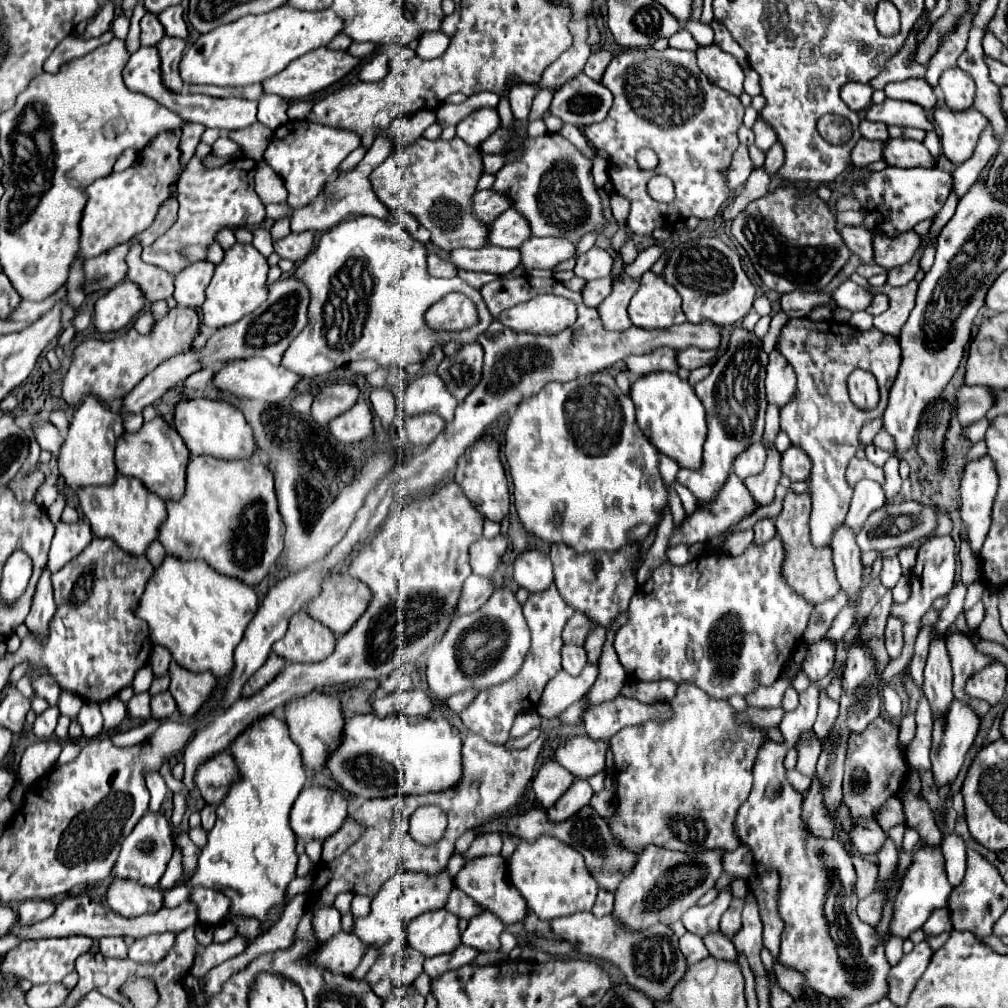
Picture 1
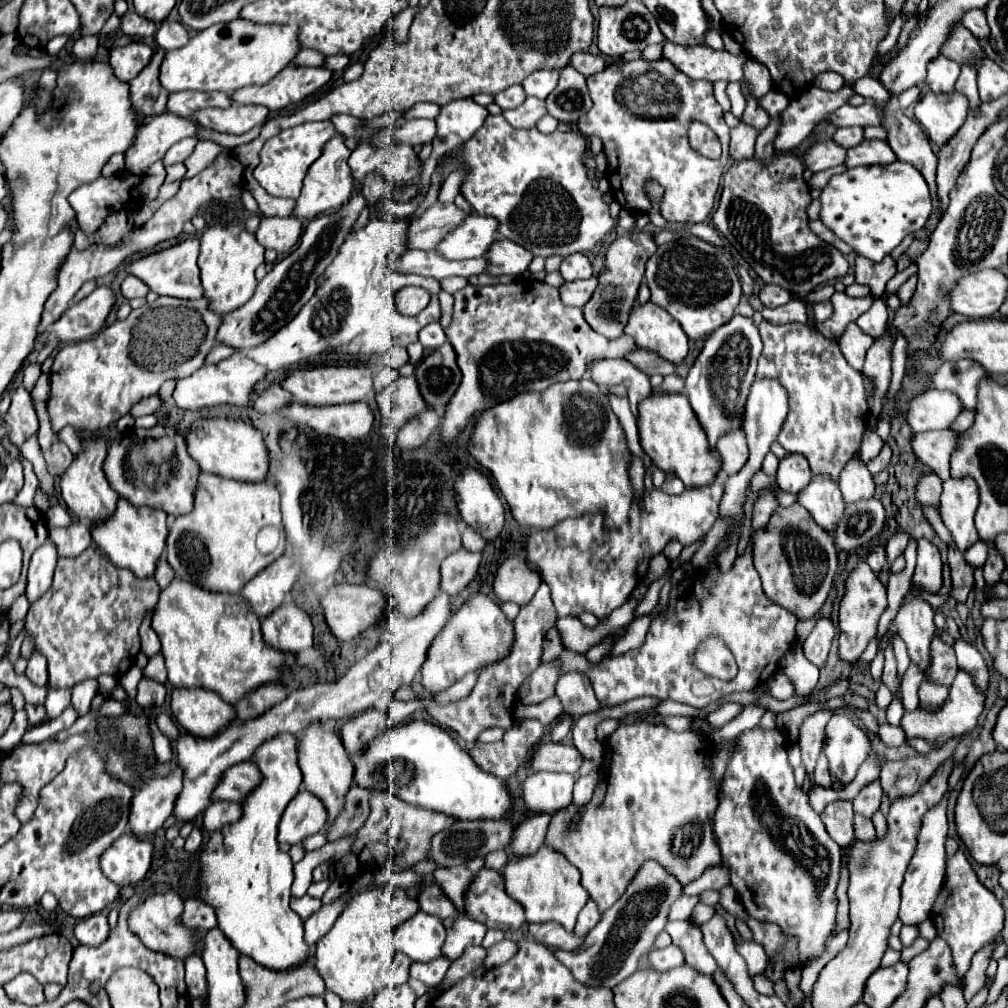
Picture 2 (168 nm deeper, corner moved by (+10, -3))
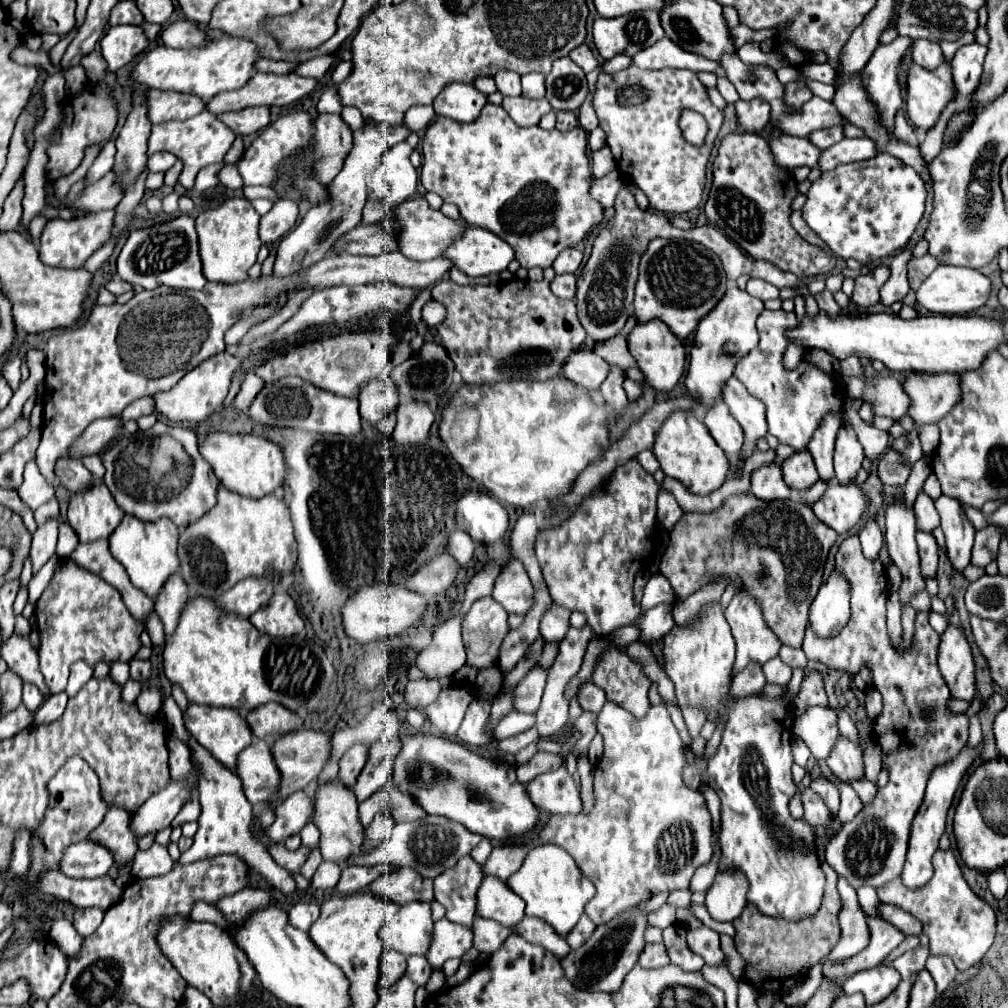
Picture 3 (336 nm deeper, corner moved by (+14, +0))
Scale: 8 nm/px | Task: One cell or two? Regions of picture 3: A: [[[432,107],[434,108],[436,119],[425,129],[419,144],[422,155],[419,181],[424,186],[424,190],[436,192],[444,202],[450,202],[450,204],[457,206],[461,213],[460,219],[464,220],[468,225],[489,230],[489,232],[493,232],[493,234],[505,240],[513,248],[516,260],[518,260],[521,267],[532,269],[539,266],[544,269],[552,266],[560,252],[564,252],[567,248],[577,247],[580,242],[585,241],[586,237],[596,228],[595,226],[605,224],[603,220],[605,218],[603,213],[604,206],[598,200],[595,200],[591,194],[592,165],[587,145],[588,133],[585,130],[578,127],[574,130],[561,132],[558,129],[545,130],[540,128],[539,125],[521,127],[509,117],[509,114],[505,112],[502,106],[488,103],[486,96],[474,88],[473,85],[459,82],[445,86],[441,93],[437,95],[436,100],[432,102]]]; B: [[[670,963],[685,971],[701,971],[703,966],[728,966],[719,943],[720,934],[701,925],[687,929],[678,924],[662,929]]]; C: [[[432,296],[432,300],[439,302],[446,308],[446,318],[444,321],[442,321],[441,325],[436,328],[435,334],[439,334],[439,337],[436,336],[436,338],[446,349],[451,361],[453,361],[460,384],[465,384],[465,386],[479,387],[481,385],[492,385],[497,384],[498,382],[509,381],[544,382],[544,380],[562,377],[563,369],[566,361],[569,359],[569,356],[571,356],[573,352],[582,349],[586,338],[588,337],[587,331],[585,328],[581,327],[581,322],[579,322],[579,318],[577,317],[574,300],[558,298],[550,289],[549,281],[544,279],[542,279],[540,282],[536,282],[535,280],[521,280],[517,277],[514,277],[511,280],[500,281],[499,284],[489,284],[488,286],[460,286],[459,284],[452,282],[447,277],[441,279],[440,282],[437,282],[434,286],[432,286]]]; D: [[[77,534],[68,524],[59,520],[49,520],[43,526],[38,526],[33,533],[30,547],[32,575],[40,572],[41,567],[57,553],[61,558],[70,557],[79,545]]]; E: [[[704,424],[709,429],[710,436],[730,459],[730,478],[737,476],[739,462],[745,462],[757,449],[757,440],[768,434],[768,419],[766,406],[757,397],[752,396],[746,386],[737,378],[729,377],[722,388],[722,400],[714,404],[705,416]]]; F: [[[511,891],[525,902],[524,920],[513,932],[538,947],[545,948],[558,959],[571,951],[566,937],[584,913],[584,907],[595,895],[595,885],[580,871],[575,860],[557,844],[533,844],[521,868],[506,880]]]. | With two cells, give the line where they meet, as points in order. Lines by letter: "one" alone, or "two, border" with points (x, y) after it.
A: two, border (488, 103), (480, 110), (476, 118), (469, 123), (461, 123), (442, 115), (436, 117)
B: two, border (687, 929), (685, 931), (686, 944), (705, 964)
C: one
D: two, border (60, 521), (57, 527), (56, 552)
E: two, border (722, 400), (732, 417), (740, 425), (743, 433), (742, 446), (738, 454), (730, 459)
F: two, border (524, 915), (544, 919), (558, 934), (565, 937)

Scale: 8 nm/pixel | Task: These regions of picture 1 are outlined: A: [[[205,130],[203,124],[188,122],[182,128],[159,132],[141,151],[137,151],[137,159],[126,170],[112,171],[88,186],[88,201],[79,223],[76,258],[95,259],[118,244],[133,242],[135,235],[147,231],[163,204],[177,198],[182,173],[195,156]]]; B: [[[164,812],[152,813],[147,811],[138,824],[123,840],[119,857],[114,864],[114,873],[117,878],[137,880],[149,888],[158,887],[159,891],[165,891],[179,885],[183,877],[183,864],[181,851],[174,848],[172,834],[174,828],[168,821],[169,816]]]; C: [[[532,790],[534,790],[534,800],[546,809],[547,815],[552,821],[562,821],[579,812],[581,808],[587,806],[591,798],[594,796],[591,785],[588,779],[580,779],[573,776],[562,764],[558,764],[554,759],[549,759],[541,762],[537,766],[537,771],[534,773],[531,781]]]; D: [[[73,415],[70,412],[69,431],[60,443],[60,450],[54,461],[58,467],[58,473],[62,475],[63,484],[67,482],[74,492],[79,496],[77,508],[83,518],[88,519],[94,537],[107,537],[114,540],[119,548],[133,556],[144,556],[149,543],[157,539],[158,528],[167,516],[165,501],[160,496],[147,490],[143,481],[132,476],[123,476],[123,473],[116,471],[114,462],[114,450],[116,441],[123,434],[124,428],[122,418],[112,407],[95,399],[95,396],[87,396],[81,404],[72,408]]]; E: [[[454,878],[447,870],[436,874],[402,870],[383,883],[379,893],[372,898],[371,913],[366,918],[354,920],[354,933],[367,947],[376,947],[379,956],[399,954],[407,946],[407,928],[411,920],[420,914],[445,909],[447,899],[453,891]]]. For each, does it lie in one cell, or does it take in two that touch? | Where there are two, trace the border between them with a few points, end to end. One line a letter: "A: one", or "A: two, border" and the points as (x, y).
A: two, border (182, 128), (179, 149), (181, 152), (181, 166), (184, 170)
B: two, border (174, 848), (164, 873), (156, 884), (157, 886)
C: two, border (576, 779), (562, 795), (549, 807), (545, 808)
D: two, border (116, 471), (111, 483), (83, 485), (77, 486), (74, 489)
E: one

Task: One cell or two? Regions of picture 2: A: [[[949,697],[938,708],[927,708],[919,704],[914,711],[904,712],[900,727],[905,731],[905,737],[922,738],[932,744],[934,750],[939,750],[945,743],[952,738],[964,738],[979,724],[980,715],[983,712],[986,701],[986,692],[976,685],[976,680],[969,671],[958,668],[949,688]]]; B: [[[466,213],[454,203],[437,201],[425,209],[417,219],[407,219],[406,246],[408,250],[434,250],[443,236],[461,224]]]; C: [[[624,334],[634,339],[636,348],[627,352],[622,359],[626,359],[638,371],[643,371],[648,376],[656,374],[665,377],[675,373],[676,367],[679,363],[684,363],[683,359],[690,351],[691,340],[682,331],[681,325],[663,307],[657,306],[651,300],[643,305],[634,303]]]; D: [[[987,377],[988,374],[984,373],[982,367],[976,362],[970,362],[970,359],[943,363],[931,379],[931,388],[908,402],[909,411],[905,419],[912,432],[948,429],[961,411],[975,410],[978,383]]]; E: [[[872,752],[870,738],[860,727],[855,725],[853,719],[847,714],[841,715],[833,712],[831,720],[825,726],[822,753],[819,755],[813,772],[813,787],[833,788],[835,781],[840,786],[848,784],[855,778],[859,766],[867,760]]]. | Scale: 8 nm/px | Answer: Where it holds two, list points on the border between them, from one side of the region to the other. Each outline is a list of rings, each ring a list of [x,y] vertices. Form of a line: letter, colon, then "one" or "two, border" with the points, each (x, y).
A: one
B: one
C: two, border (636, 348), (649, 350), (676, 366)
D: two, border (931, 388), (952, 392), (959, 399), (964, 409)
E: two, border (822, 751), (830, 775), (835, 780)

